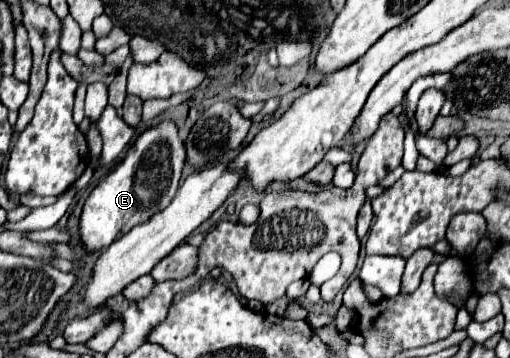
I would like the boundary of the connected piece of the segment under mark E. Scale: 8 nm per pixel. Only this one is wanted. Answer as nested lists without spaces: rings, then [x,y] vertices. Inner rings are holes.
[[[166,120],[142,132],[126,152],[124,160],[90,192],[78,224],[82,248],[88,254],[100,252],[134,226],[146,224],[146,220],[166,208],[176,194],[184,160],[184,142],[180,140],[174,122]]]

